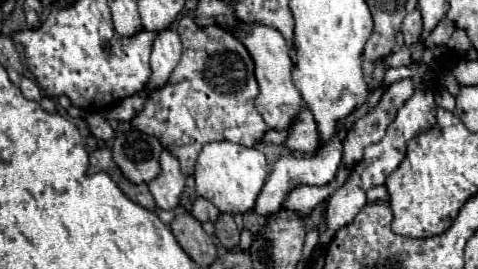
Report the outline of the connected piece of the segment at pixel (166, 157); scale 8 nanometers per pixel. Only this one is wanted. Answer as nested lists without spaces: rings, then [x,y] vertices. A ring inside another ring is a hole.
[[[169,150],[161,152],[161,168],[163,172],[149,182],[149,190],[159,208],[173,210],[185,190],[185,176],[181,172],[179,160]]]

